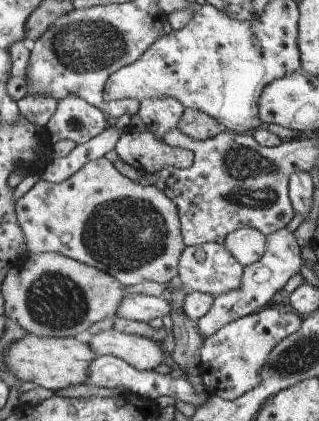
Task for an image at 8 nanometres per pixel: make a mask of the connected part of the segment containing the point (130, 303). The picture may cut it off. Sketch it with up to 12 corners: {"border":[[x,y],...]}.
{"border":[[134,293],[116,316],[148,323],[171,310],[164,298]]}

